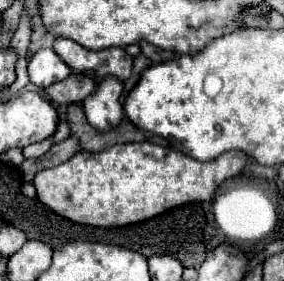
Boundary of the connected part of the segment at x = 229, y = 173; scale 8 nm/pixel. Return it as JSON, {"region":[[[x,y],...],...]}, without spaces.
{"region":[[[148,141],[122,143],[100,153],[78,151],[62,165],[38,171],[32,183],[46,207],[74,223],[122,227],[152,219],[184,203],[210,201],[218,185],[242,173],[246,159],[242,151],[226,151],[210,163],[200,163],[180,151]]]}

